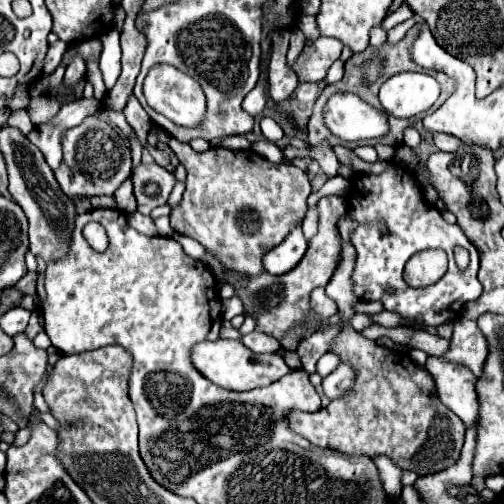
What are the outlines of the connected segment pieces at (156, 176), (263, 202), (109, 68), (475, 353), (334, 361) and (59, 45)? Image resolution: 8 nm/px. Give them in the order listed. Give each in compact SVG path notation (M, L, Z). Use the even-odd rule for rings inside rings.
M150 163L146 167L142 165L134 169L132 183L134 183L136 201L138 201L138 211L142 215L150 215L154 207L164 205L168 201L168 195L174 189L176 179L164 167Z
M174 137L168 145L188 173L184 197L170 213L172 229L196 239L228 269L246 275L264 273L264 253L284 241L290 229L305 217L310 195L306 173L292 163L270 163L254 151L212 147L196 153L188 143Z
M110 29L106 35L102 35L102 43L104 51L100 57L100 71L106 87L110 89L116 83L120 71L120 33L116 29Z
M464 317L458 319L458 327L452 335L450 351L442 357L468 365L476 377L482 375L482 369L488 357L488 343L482 331L476 327L476 321L470 321Z
M326 353L326 355L322 355L320 361L316 363L316 373L318 373L320 377L326 377L328 373L334 371L336 365L338 365L338 357L336 357L334 353Z
M56 41L54 45L49 46L44 61L43 75L50 75L54 72L54 70L61 63L62 57L67 48L68 44L64 43L64 41Z

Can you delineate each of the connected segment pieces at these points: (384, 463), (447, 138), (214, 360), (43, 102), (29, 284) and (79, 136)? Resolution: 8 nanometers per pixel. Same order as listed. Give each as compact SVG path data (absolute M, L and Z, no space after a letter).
M374 457L374 463L376 463L378 471L380 471L380 481L382 481L382 487L384 487L386 495L390 499L394 499L394 501L400 499L402 469L396 467L388 457Z
M436 133L436 135L434 135L434 145L436 145L440 151L448 151L448 153L452 153L452 151L458 151L458 149L462 147L462 141L456 139L456 137L452 137L452 135Z
M230 339L196 343L192 347L190 359L192 359L192 365L200 371L200 375L204 375L208 381L228 391L250 391L256 387L264 387L284 377L290 371L290 367L284 363L280 355L276 353L258 355L258 353L252 353L242 341L230 341Z
M40 95L36 99L30 99L30 105L26 107L30 111L30 118L35 126L48 123L62 107L62 103L50 95Z
M26 273L18 283L16 289L24 295L36 295L36 273Z
M90 115L80 125L68 129L62 137L62 149L64 149L64 159L62 165L54 171L54 177L68 197L114 195L114 191L132 173L132 159L126 141L114 127L110 127L98 115Z

